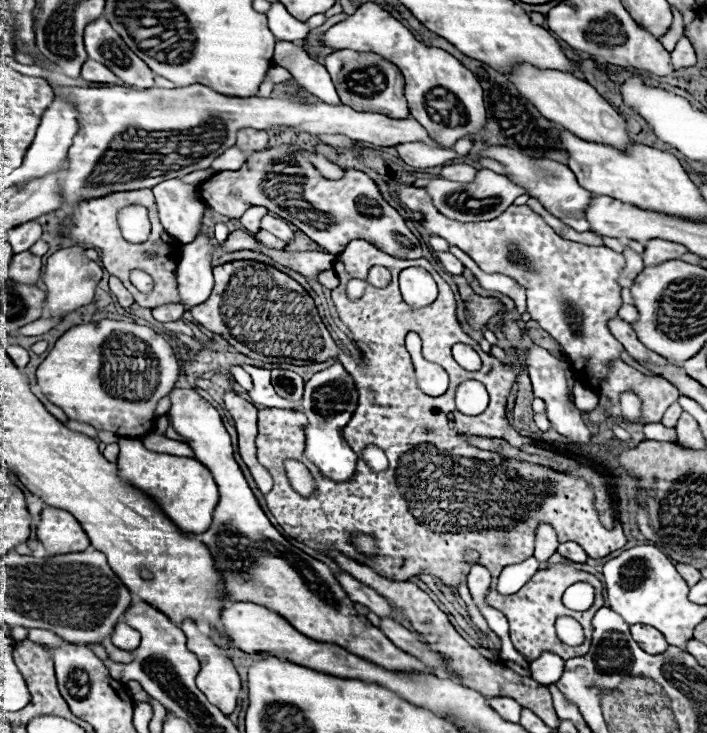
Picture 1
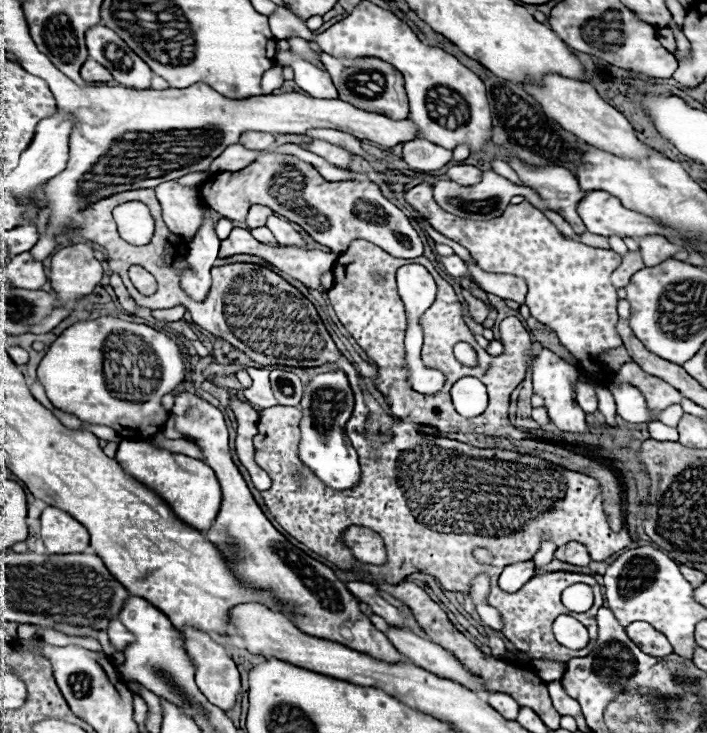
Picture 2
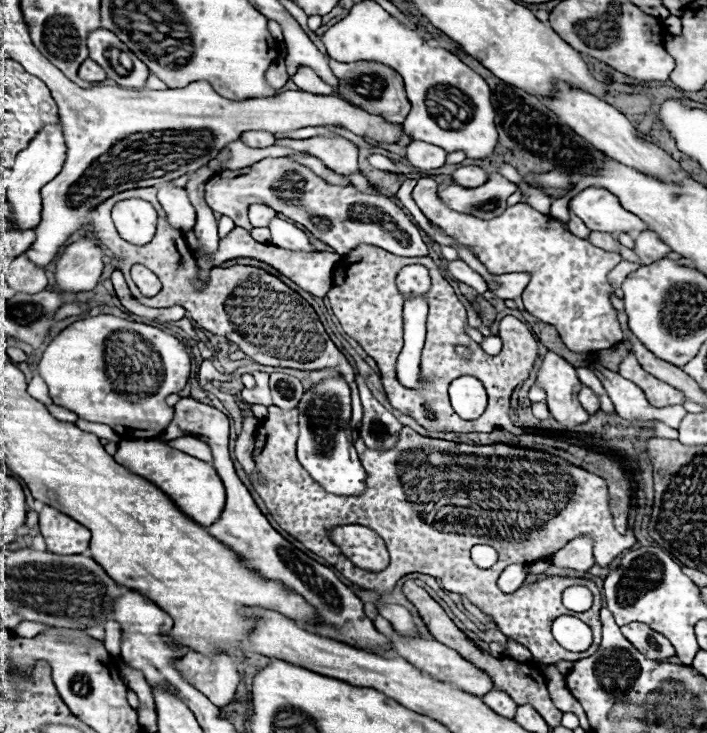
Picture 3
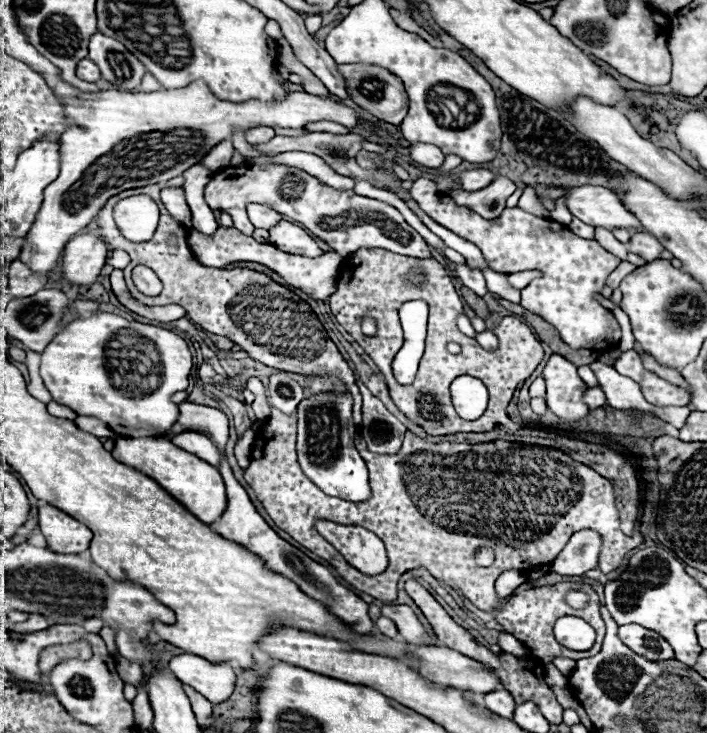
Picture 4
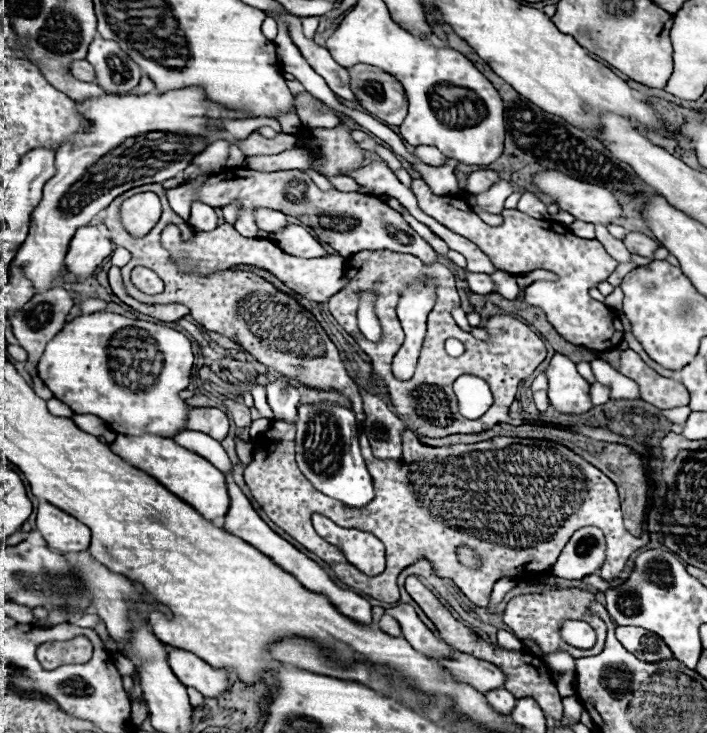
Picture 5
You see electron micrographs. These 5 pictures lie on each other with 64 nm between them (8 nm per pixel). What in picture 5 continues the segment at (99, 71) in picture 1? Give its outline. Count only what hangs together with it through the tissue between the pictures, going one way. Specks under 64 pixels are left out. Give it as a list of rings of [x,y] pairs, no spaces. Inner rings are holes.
[[[76,60],[70,64],[70,72],[72,76],[76,76],[78,80],[84,82],[94,82],[94,68],[88,64],[88,60]]]

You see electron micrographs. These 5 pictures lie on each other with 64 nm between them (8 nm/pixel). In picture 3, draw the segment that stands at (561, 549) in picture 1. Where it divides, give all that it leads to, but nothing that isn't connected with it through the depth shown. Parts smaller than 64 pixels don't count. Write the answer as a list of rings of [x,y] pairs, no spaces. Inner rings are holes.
[[[578,536],[552,556],[552,564],[558,568],[572,568],[572,570],[586,572],[596,564],[592,546],[594,540],[590,536]]]

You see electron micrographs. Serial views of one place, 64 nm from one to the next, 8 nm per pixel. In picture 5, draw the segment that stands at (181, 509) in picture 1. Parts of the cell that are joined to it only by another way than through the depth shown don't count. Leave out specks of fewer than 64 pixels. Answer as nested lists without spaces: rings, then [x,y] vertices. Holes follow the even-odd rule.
[[[118,434],[116,440],[110,444],[110,448],[114,454],[124,458],[134,468],[140,468],[146,474],[154,476],[170,492],[174,492],[178,498],[182,498],[192,508],[196,508],[204,518],[220,520],[222,516],[226,516],[230,504],[226,478],[218,468],[214,468],[206,458],[198,456],[196,452],[186,450],[184,446],[176,444],[172,438],[162,438],[156,434],[142,434],[142,436]]]

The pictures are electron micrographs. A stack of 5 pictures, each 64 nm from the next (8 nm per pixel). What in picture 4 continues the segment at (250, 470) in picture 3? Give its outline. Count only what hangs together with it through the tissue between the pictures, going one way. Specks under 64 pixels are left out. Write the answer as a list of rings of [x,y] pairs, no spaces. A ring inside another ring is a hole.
[[[250,426],[244,435],[239,438],[235,446],[234,455],[239,466],[244,470],[250,465],[251,459],[249,456],[251,453],[251,448],[255,442],[255,437],[256,432],[253,430],[252,426]]]

